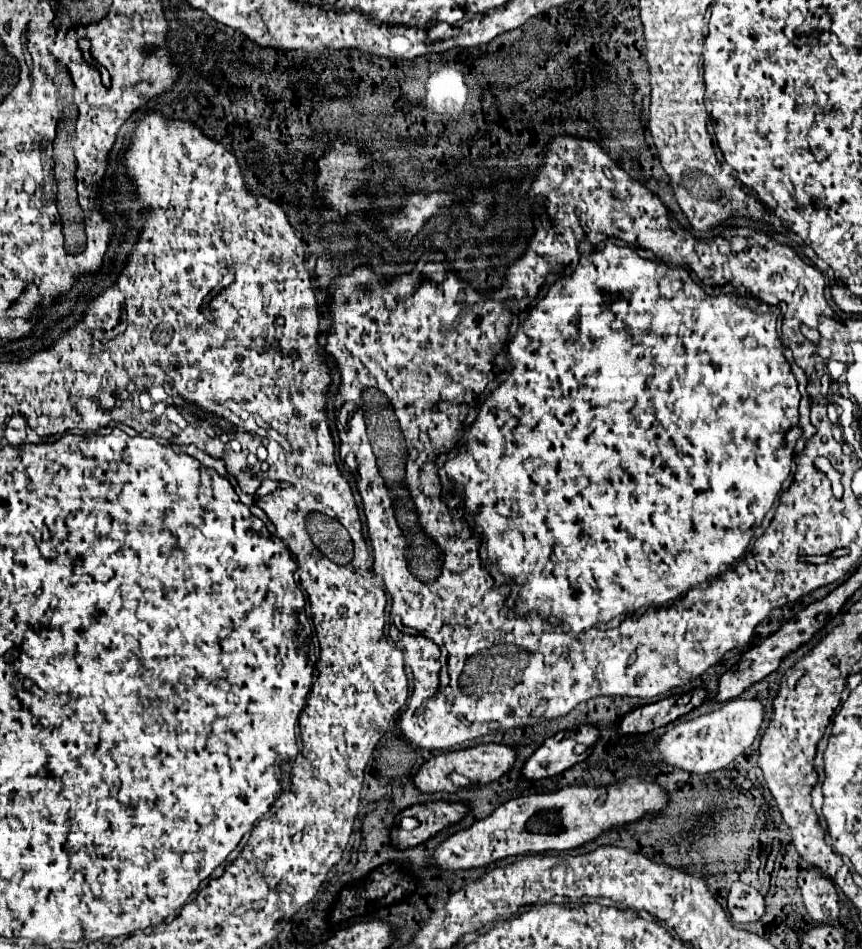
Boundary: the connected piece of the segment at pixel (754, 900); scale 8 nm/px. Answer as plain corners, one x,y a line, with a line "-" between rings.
736,881
728,893
728,913
734,923
758,921
764,913
764,895
754,887

